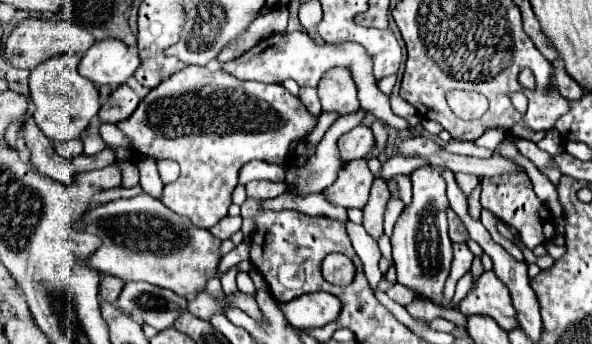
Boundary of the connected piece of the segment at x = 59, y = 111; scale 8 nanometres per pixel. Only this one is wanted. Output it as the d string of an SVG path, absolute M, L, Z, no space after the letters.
M61 55L43 61L29 75L29 91L31 99L37 107L35 123L51 141L71 141L81 137L91 119L99 113L99 91L97 87L79 75L79 57L77 55Z

